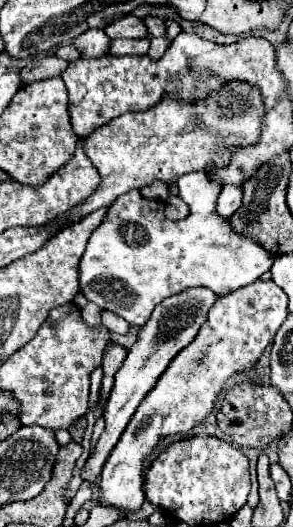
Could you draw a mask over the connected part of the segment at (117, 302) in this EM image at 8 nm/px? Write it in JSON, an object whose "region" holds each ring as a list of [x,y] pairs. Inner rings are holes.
{"region":[[[197,171],[182,175],[177,180],[178,195],[188,204],[190,213],[184,221],[168,221],[164,217],[164,203],[144,199],[138,189],[120,195],[110,203],[104,221],[92,231],[86,251],[80,259],[80,291],[88,301],[96,303],[100,309],[108,309],[130,325],[144,325],[152,309],[166,297],[178,295],[190,287],[208,287],[216,295],[226,295],[244,285],[260,279],[262,273],[270,271],[274,259],[256,241],[242,237],[230,229],[228,219],[216,215],[216,197],[222,189],[220,183],[212,181],[206,172]]]}

